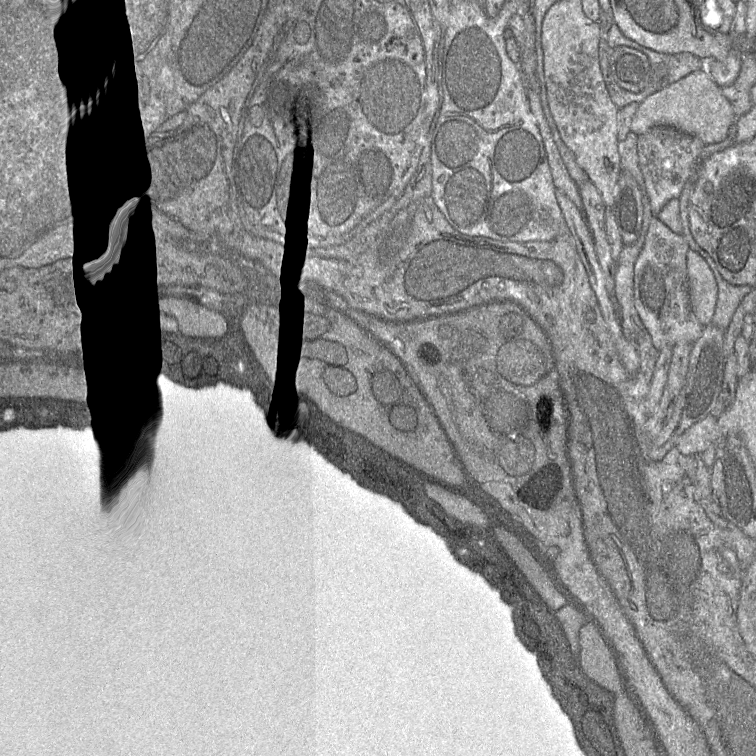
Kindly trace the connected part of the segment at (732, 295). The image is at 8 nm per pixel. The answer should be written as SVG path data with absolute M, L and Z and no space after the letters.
M719 271L713 273L718 285L718 299L711 324L722 330L726 330L737 307L744 296L753 289L753 286L733 285L727 282Z

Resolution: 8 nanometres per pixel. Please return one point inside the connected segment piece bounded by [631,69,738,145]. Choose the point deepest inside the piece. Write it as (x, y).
(695, 104)

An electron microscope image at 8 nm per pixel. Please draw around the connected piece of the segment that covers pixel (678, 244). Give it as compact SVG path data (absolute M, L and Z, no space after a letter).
M654 214L634 264L634 304L658 351L673 347L678 342L694 343L704 329L690 304L688 250L684 237L673 232Z

